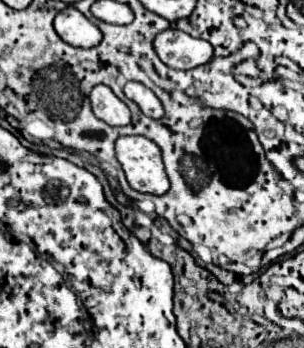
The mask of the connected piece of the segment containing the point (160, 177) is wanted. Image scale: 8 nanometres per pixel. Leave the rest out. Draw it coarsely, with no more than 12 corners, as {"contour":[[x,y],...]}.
{"contour":[[120,137],[130,187],[164,195],[170,187],[160,147],[146,137]]}

